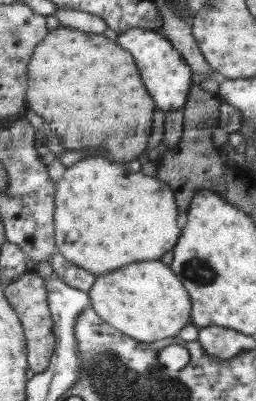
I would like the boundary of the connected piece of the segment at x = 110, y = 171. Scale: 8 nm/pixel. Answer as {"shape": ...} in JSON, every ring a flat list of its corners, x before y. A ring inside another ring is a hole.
{"shape":[[88,157,88,159,82,159,82,161,78,161,78,163,70,165,70,167,64,171,62,178,55,185,56,206,53,224,56,248,68,261,72,261,75,265,94,273,97,277,136,262,158,260,160,255,164,255,166,251,172,250,178,244,182,227,180,227,178,223,179,212,178,202,175,200,175,192,171,186,166,185,166,183,160,183,160,181,154,179,154,177,146,177,146,175,142,175,142,173,128,173,122,165,110,163,110,161,106,161,104,157]]}

